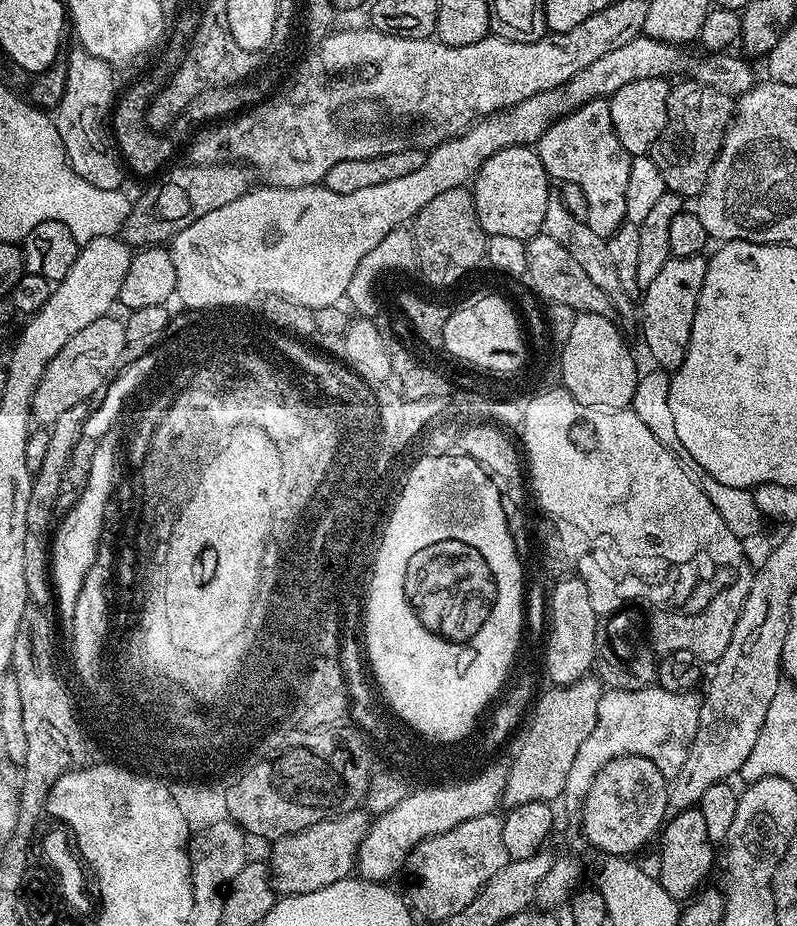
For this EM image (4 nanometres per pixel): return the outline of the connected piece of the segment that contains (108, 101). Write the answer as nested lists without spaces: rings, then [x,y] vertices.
[[[83,50],[67,53],[66,59],[66,94],[62,94],[54,109],[58,138],[62,138],[62,146],[72,163],[72,169],[86,178],[90,186],[98,186],[98,190],[120,188],[126,168],[112,130],[112,109],[118,96],[116,84],[108,88],[108,82],[114,78],[113,69],[94,54]]]

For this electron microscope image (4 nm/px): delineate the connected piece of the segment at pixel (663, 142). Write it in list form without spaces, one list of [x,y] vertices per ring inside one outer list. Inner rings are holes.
[[[688,78],[685,84],[671,85],[668,94],[668,121],[650,153],[654,166],[662,170],[667,191],[674,192],[681,198],[695,198],[703,192],[708,171],[716,161],[716,155],[720,153],[733,115],[733,97],[712,88],[707,82]]]

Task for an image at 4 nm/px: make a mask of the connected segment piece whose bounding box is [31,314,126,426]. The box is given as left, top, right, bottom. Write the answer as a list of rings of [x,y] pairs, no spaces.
[[[109,314],[107,316],[103,316],[102,318],[98,318],[94,322],[90,322],[90,326],[86,326],[86,330],[78,330],[78,334],[74,334],[74,338],[70,338],[70,342],[66,342],[66,346],[62,346],[62,350],[55,356],[53,360],[46,366],[46,370],[42,374],[40,381],[38,382],[38,386],[34,390],[34,398],[32,399],[32,410],[31,415],[33,417],[36,416],[38,419],[44,423],[44,426],[50,426],[52,423],[61,416],[65,410],[70,410],[70,406],[78,406],[79,404],[83,404],[85,402],[91,401],[91,396],[101,391],[105,387],[106,381],[113,375],[114,369],[112,367],[115,366],[116,363],[120,360],[120,355],[123,354],[124,348],[126,349],[126,341],[124,338],[124,325],[118,319],[115,320],[115,315]]]

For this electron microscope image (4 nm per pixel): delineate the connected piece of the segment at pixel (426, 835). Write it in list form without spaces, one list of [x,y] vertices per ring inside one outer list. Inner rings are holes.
[[[502,767],[488,768],[485,772],[480,772],[477,776],[472,776],[469,780],[464,780],[461,784],[444,784],[441,788],[420,788],[409,791],[402,802],[398,802],[393,809],[386,810],[385,813],[377,815],[371,821],[368,834],[364,841],[360,844],[360,849],[356,855],[355,871],[359,873],[363,879],[374,880],[377,882],[391,881],[391,876],[396,876],[405,871],[408,856],[412,853],[412,849],[416,845],[428,840],[432,836],[439,835],[440,832],[454,830],[454,826],[458,826],[462,822],[470,822],[470,818],[478,818],[486,816],[497,811],[497,806],[501,803],[504,795],[504,787],[507,784],[508,773]]]

